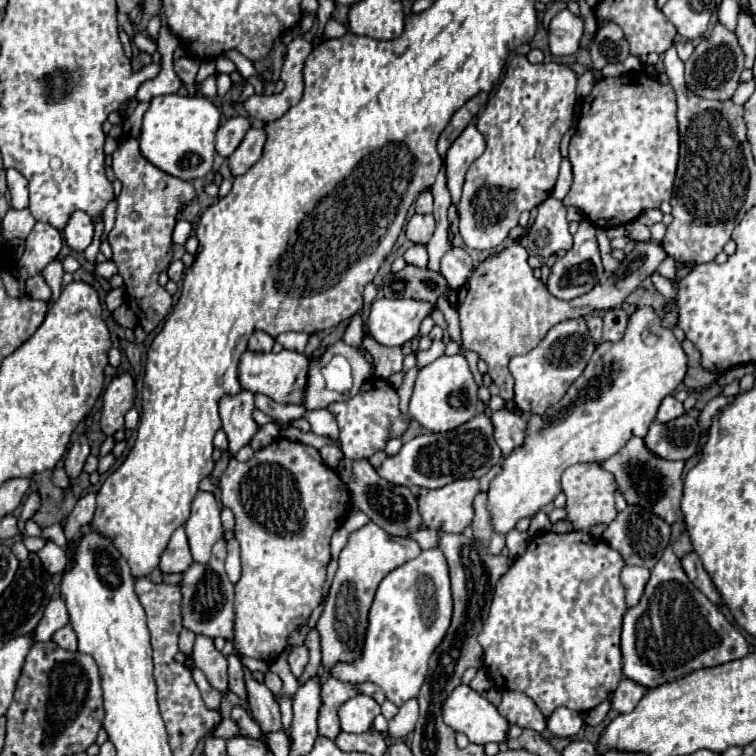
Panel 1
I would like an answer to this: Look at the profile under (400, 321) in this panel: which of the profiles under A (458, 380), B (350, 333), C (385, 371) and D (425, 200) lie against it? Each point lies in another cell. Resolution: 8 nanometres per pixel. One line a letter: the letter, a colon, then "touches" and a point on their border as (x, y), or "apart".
A: apart
B: touches (361, 329)
C: touches (380, 343)
D: apart

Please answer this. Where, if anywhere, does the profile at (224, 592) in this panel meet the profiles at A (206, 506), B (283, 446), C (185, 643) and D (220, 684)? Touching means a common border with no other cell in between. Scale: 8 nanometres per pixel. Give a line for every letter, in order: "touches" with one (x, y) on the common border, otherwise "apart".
A: touches (210, 553)
B: touches (233, 612)
C: touches (190, 630)
D: touches (205, 635)

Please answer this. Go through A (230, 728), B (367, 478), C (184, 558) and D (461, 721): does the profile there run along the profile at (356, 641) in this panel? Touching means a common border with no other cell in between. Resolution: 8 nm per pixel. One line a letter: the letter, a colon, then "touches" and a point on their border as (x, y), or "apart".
A: apart
B: touches (388, 533)
C: apart
D: apart

